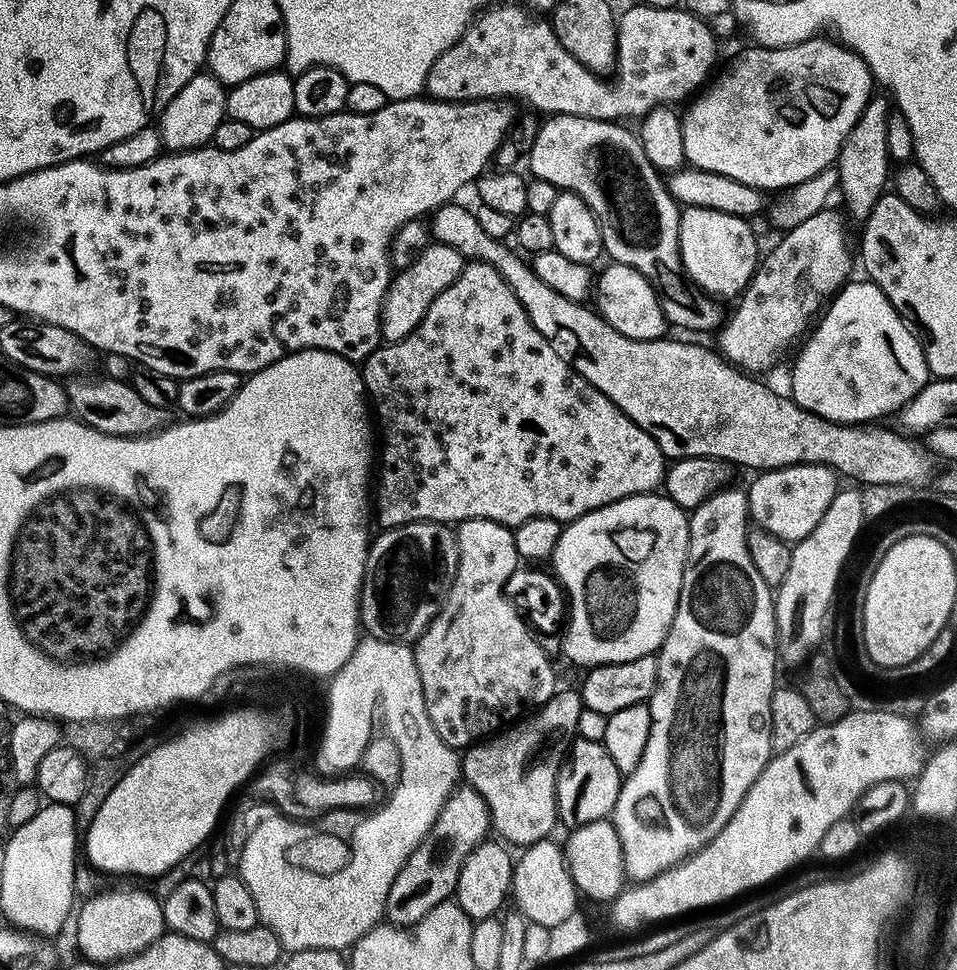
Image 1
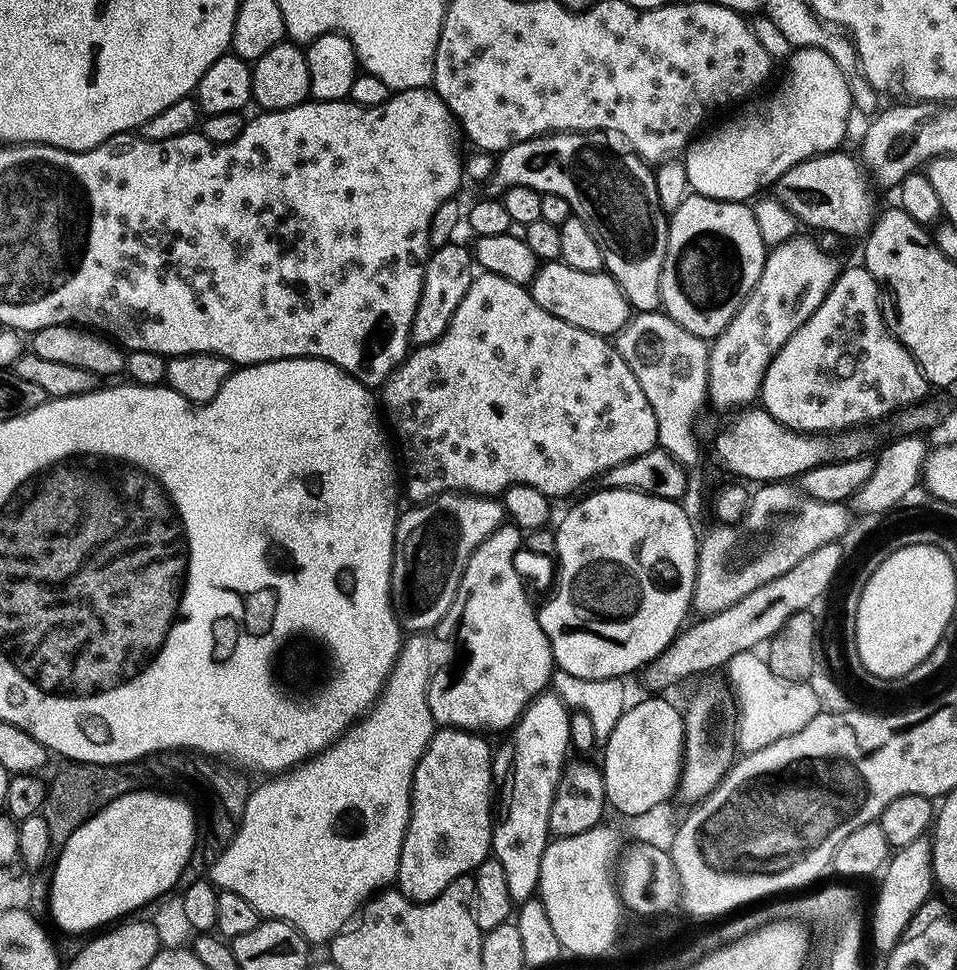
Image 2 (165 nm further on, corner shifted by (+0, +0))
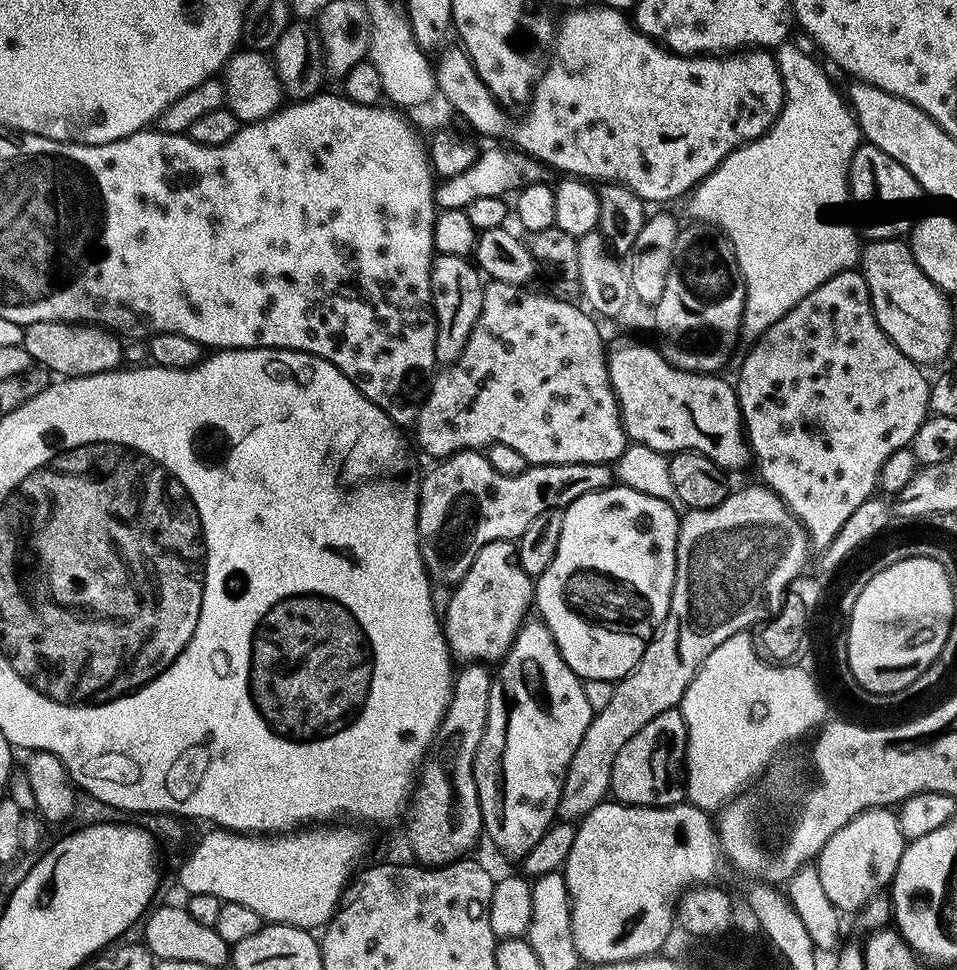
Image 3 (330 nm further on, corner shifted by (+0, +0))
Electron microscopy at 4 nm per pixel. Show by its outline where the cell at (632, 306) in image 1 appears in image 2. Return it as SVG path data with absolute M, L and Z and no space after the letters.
M550 260L537 267L530 291L542 310L562 318L562 322L570 322L570 326L578 326L605 338L615 337L630 319L628 299L622 294L616 279L604 270L574 270L560 260Z

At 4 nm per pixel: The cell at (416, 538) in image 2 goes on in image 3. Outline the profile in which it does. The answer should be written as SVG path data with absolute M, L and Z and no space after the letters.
M465 450L462 452L455 452L452 456L445 456L436 464L428 473L425 474L424 480L419 481L418 484L418 499L416 501L416 532L420 536L418 538L418 546L420 547L420 558L424 563L424 571L428 575L429 581L433 585L439 586L439 584L448 584L447 586L455 586L459 584L460 579L466 574L466 570L470 570L470 562L474 562L474 558L478 554L478 550L482 550L482 546L486 546L490 542L498 542L499 540L510 540L516 542L523 531L526 530L526 526L529 526L530 522L534 518L538 517L538 514L542 514L543 511L550 511L552 509L565 509L570 502L574 502L578 498L582 498L582 494L590 494L591 492L597 492L603 488L611 488L614 484L614 468L612 464L599 464L598 462L574 462L573 464L534 464L528 466L524 472L520 474L514 474L513 476L507 476L506 474L500 474L497 470L494 470L490 462L487 460L485 453L480 450Z

